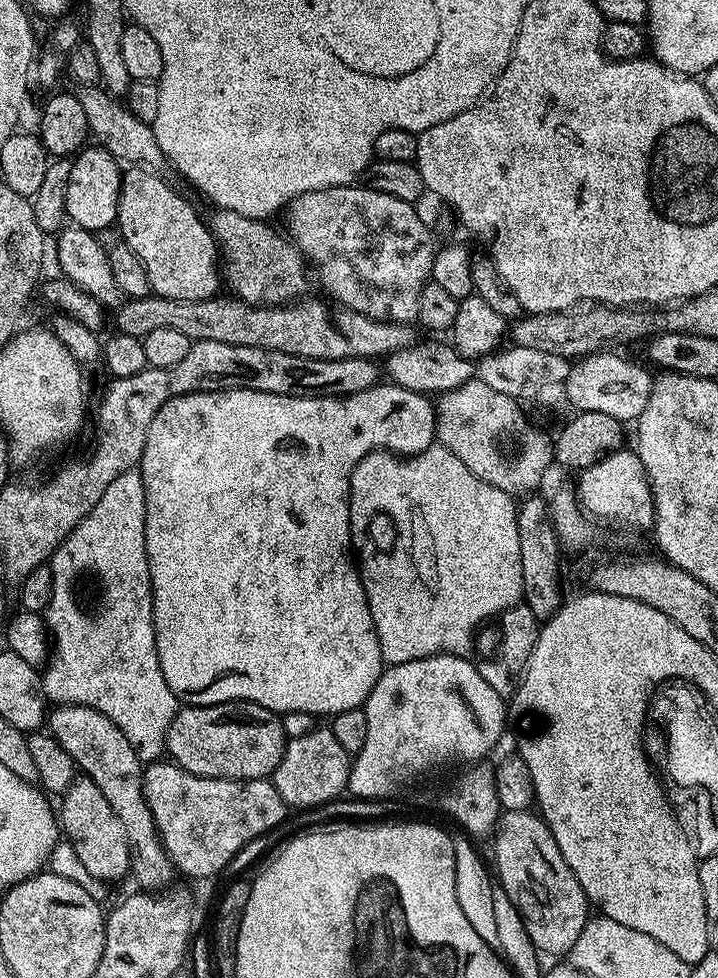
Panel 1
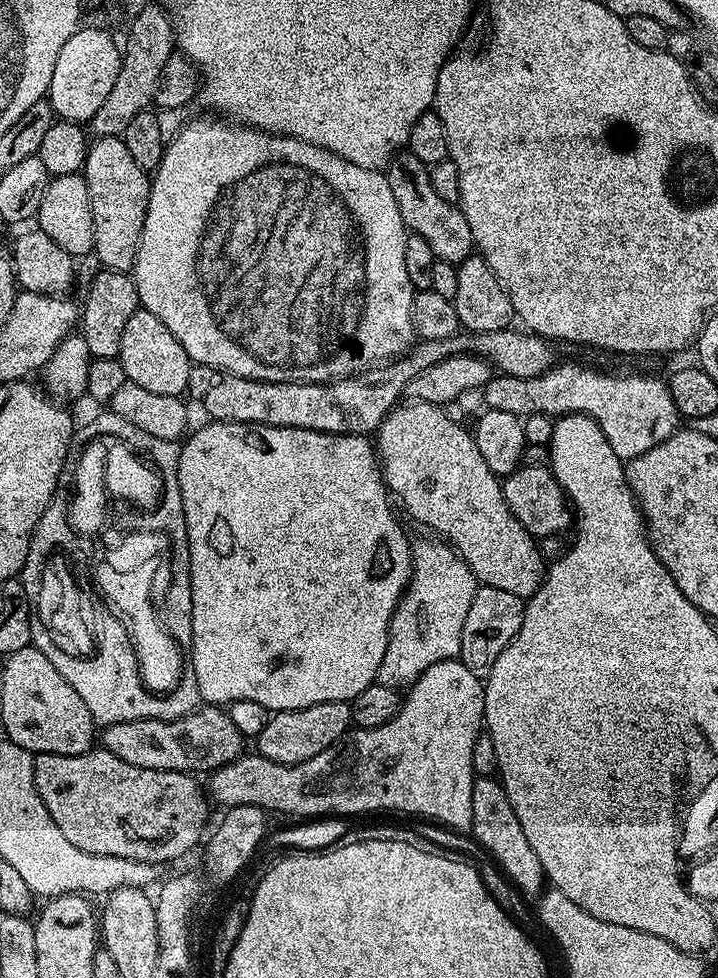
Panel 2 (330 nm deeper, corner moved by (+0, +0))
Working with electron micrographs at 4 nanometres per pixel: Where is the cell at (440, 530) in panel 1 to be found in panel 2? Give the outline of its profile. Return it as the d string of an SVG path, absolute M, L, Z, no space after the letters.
M440 538L428 539L432 540L420 540L412 544L412 576L390 618L386 658L382 658L382 666L378 666L376 675L376 683L397 690L407 689L435 663L459 657L462 646L462 622L466 622L470 602L474 602L474 594L478 587L476 575L472 573L470 566L466 566L466 562L451 544Z

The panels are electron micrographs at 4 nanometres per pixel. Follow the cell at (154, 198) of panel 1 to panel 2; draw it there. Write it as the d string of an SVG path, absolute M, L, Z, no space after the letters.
M98 136L88 145L82 175L86 190L90 190L94 256L104 263L101 265L109 272L131 273L152 189L149 173L134 162L130 150L126 150L124 139L119 136Z

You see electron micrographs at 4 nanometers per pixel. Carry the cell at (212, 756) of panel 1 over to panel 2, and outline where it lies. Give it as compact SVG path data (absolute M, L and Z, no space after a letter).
M201 706L189 716L177 720L131 720L109 724L103 729L102 740L103 736L103 751L114 754L114 758L122 758L122 762L130 762L130 766L189 774L211 774L217 768L234 762L245 751L246 744L246 737L240 733L238 726L234 726L234 722L230 722L227 711L220 706Z

